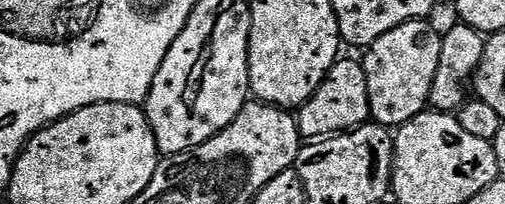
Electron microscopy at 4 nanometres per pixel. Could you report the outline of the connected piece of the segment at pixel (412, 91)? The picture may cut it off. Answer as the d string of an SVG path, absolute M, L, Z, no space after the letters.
M428 19L409 20L393 28L383 38L370 44L363 56L369 110L372 119L382 126L400 126L426 111L435 70L439 70L442 33L429 25Z

